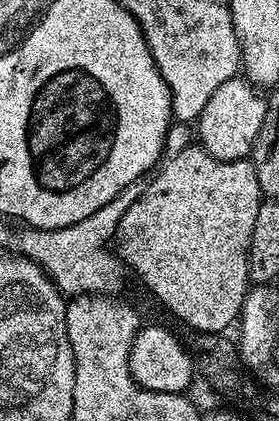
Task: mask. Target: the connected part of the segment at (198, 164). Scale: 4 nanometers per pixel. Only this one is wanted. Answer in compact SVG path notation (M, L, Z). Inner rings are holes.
M193 143L188 148L178 151L178 155L168 157L155 170L152 182L148 186L140 189L140 198L134 203L130 203L130 207L126 207L126 215L122 215L122 219L116 228L114 238L114 249L120 257L140 276L140 281L181 321L184 325L189 325L190 330L199 333L218 333L223 334L228 324L235 322L239 318L242 307L244 306L244 296L248 294L250 282L248 279L248 248L250 247L250 235L254 231L254 218L258 216L258 207L262 200L260 184L258 183L258 175L254 171L251 160L243 161L219 161L214 159L200 148L199 144Z

